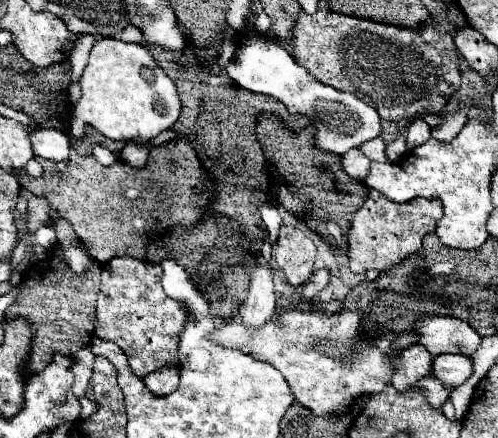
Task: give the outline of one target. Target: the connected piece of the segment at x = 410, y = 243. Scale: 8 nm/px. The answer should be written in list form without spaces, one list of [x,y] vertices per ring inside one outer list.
[[[370,190],[364,206],[354,214],[350,232],[348,232],[348,260],[352,272],[366,272],[372,268],[390,270],[402,258],[414,254],[420,248],[420,242],[426,234],[436,230],[438,218],[442,216],[440,200],[414,198],[412,202],[392,202],[384,198],[378,190]]]

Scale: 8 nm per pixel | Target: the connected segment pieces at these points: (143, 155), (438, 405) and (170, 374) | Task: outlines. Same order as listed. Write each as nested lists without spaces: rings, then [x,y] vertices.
[[[128,142],[128,144],[124,146],[124,150],[122,150],[120,158],[122,158],[126,164],[134,166],[134,168],[142,168],[142,166],[146,164],[148,152],[150,152],[150,150],[148,150],[148,146],[138,144],[138,142]]]
[[[428,374],[426,378],[420,378],[420,382],[412,384],[414,390],[422,390],[424,398],[430,402],[430,406],[434,406],[436,410],[442,410],[444,402],[450,400],[452,390],[448,390],[434,374]]]
[[[164,368],[154,374],[148,374],[144,378],[144,386],[158,396],[168,396],[178,388],[178,370],[176,368]]]

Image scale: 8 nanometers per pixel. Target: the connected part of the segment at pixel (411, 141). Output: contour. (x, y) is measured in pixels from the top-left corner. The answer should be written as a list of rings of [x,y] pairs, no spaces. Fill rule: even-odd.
[[[416,118],[408,128],[408,138],[406,138],[408,150],[414,150],[416,146],[420,146],[428,140],[430,140],[430,126],[422,118]]]

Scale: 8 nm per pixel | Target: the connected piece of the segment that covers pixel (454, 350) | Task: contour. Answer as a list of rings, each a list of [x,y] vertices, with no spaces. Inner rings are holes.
[[[432,316],[422,322],[416,322],[414,328],[420,334],[420,344],[424,344],[432,356],[438,354],[472,356],[482,342],[482,336],[478,336],[474,328],[450,316]]]

